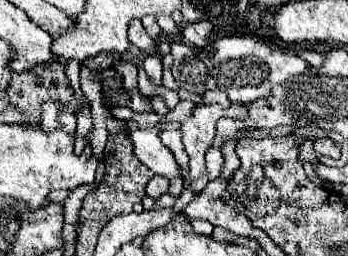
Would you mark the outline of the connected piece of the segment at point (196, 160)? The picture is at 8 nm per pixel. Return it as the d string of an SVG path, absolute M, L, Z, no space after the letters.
M198 105L192 109L192 115L186 121L180 121L182 143L190 157L190 181L192 189L198 193L208 185L208 171L204 165L204 155L212 147L212 139L216 135L216 123L222 117L230 119L246 119L248 105L230 105L228 109L220 105Z

